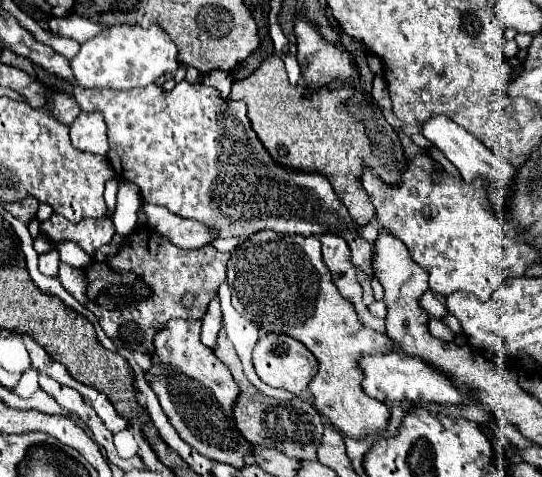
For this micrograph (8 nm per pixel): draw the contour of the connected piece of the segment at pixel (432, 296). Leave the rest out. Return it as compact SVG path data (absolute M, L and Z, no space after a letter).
M426 290L426 294L420 296L418 304L420 304L432 318L438 318L438 320L440 320L444 314L448 314L446 308L444 308L444 296L440 296L440 294L432 292L432 290Z

